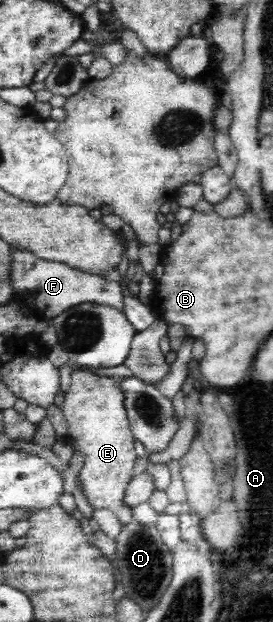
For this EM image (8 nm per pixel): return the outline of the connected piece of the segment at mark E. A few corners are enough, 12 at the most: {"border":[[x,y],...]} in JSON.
{"border":[[71,363],[61,410],[82,490],[122,525],[137,455],[121,377]]}

